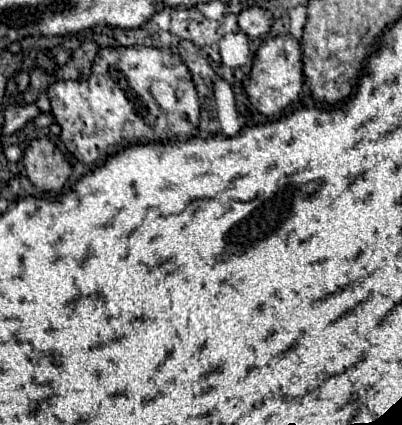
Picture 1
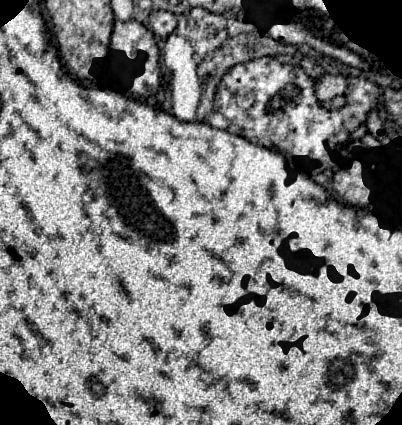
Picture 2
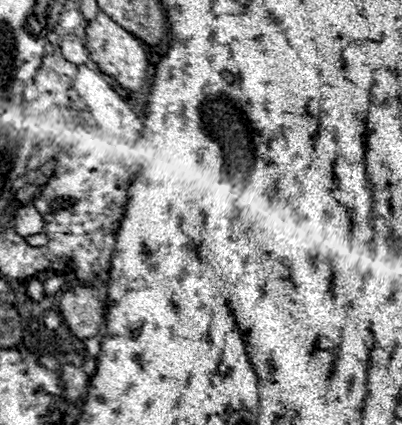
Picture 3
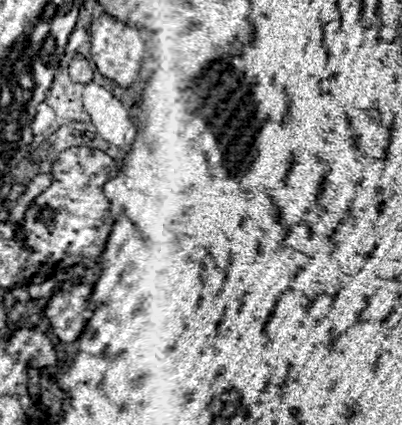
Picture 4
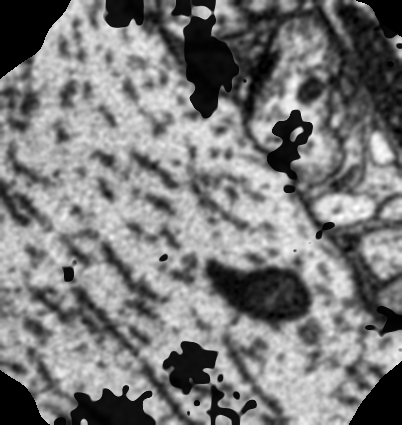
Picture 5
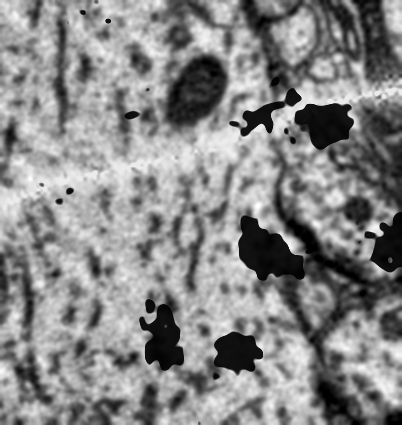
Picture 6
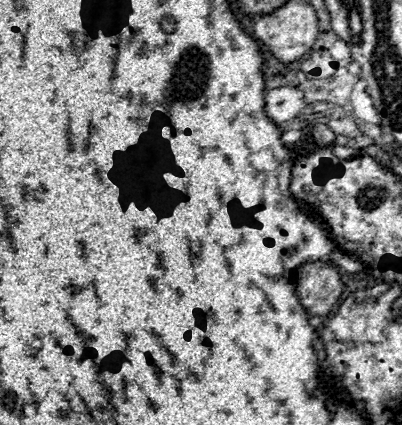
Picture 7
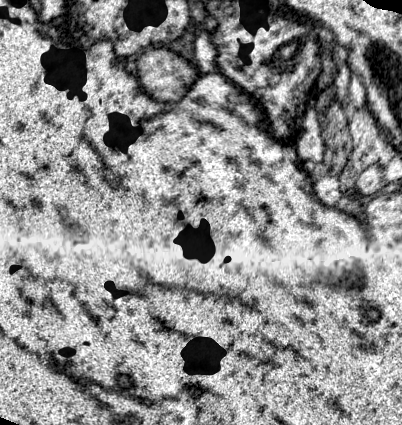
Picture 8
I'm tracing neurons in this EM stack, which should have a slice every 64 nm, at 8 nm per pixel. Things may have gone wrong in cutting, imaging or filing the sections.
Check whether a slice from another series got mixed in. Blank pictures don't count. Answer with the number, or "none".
none

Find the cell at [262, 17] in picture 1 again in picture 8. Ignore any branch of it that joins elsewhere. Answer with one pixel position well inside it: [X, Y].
[370, 180]

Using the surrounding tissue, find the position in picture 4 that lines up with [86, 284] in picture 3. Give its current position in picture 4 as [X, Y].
[75, 289]

